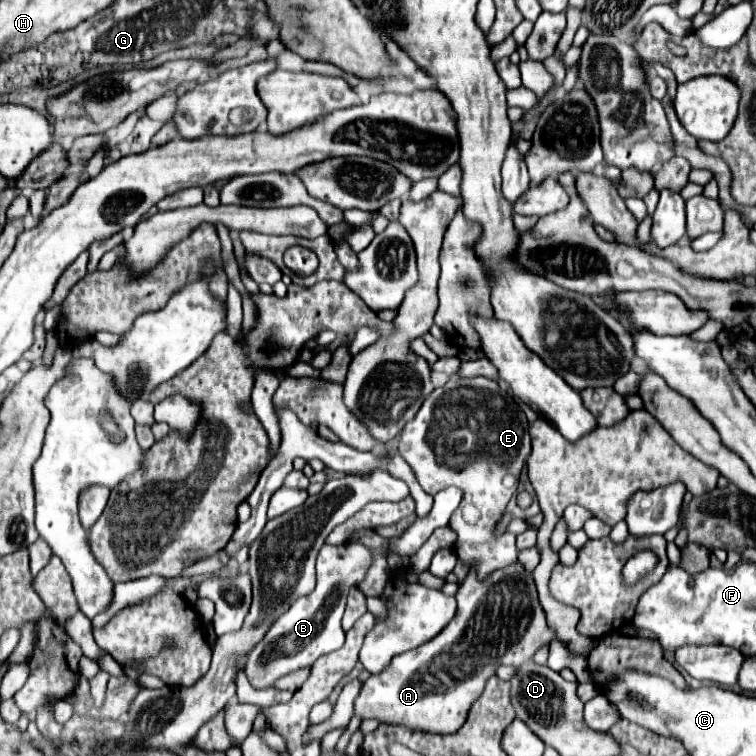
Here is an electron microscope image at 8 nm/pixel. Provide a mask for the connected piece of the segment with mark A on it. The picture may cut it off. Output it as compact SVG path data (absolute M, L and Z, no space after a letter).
M519 562L497 570L483 582L469 572L455 598L459 606L455 618L433 640L395 656L381 674L369 676L355 700L355 716L453 734L463 726L485 682L499 666L515 664L517 668L555 638L555 630L545 622L533 576Z

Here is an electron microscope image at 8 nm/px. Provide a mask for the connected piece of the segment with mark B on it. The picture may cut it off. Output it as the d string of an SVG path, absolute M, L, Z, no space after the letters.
M349 542L341 546L323 546L317 558L317 586L309 596L299 598L283 618L271 626L271 632L265 634L263 642L251 650L245 664L245 674L253 688L271 688L277 678L313 666L313 662L329 652L335 652L345 642L345 632L341 628L341 616L345 610L347 594L353 586L359 586L365 580L369 566L373 564L373 552L359 544Z

